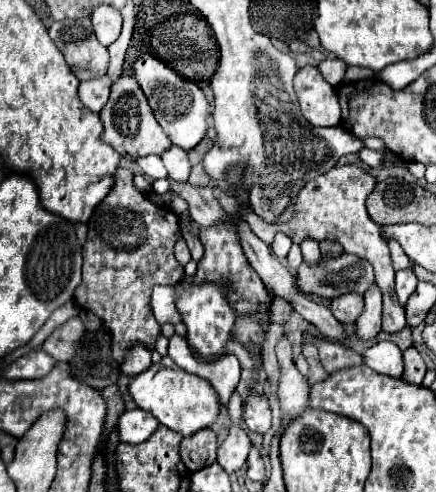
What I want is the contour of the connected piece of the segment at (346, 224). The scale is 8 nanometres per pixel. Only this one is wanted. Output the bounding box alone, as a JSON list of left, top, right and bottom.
[215,164,406,334]

